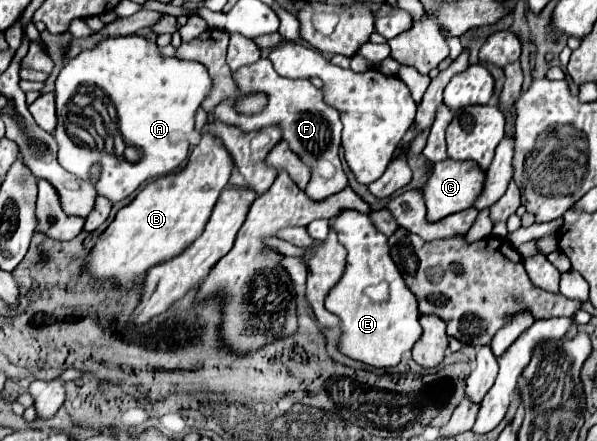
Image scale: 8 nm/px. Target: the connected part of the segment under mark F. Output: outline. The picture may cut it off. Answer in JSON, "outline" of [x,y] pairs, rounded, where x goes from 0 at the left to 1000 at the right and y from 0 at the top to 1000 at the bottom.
{"outline":[[[432,134],[422,147],[402,152],[389,161],[389,175],[402,197],[402,215],[442,211],[449,220],[449,234],[442,252],[436,252],[436,261],[402,261],[402,252],[389,243],[392,224],[375,224],[375,234],[362,243],[358,265],[375,279],[402,288],[405,297],[432,297],[449,283],[469,283],[476,302],[476,320],[523,383],[523,410],[513,424],[513,442],[523,456],[536,456],[536,451],[549,451],[549,442],[573,433],[580,424],[580,397],[573,388],[570,356],[566,356],[573,274],[570,274],[570,252],[543,234],[539,206],[529,202],[516,179],[469,175],[449,134]]]}

